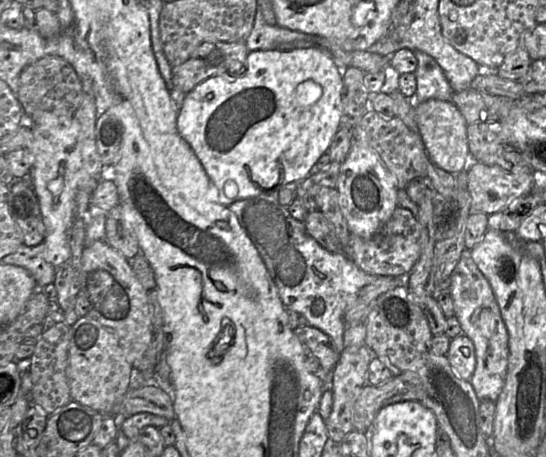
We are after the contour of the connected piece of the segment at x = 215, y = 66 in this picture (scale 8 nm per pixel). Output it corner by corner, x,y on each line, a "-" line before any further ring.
245,41
202,43
188,60
172,68
174,88
187,94
209,77
240,76
246,70
248,52

